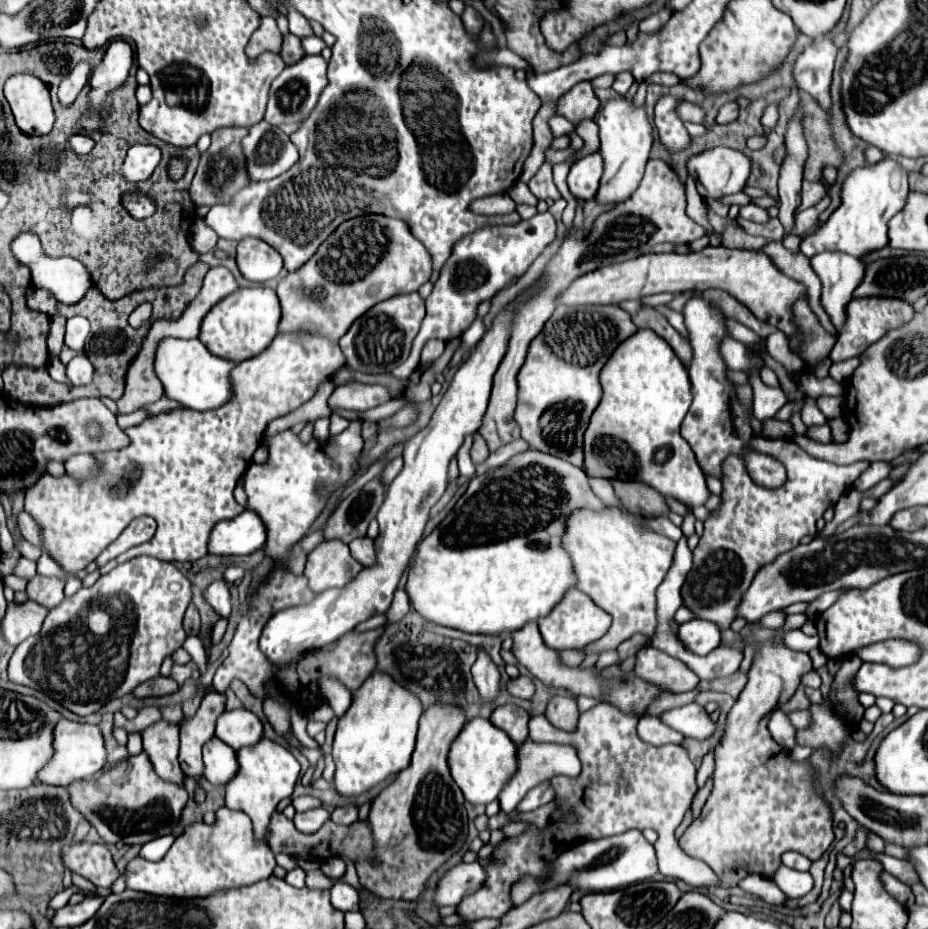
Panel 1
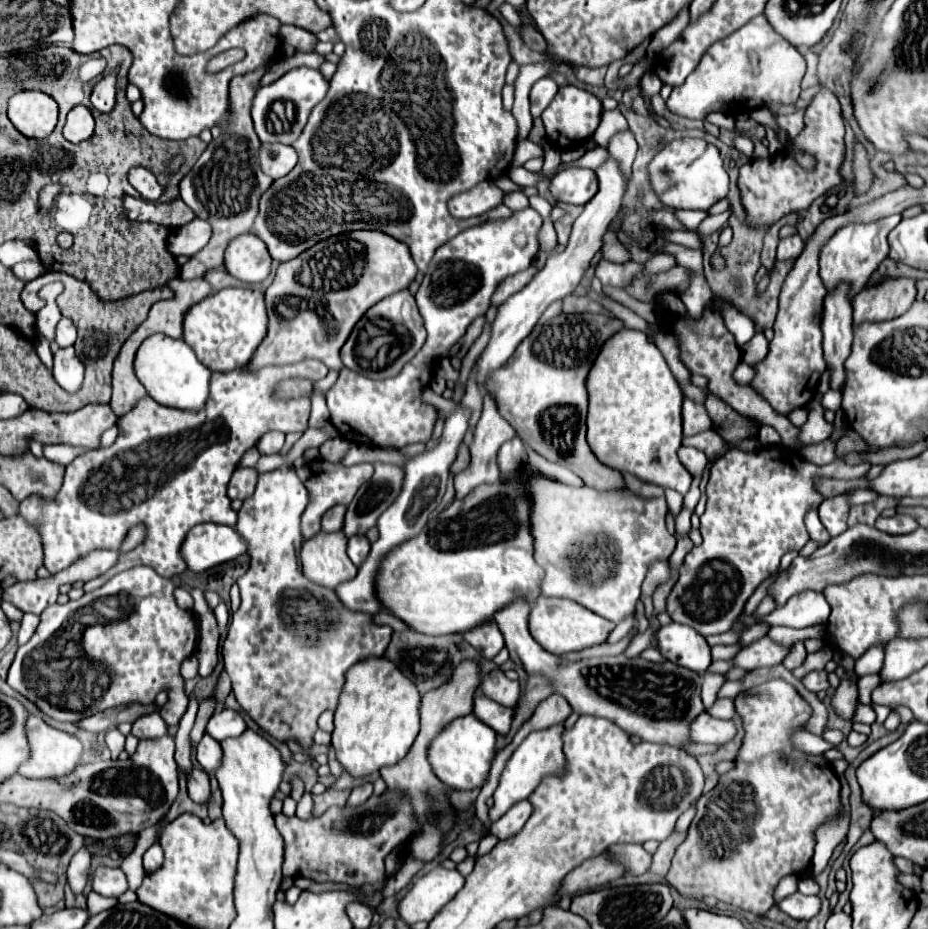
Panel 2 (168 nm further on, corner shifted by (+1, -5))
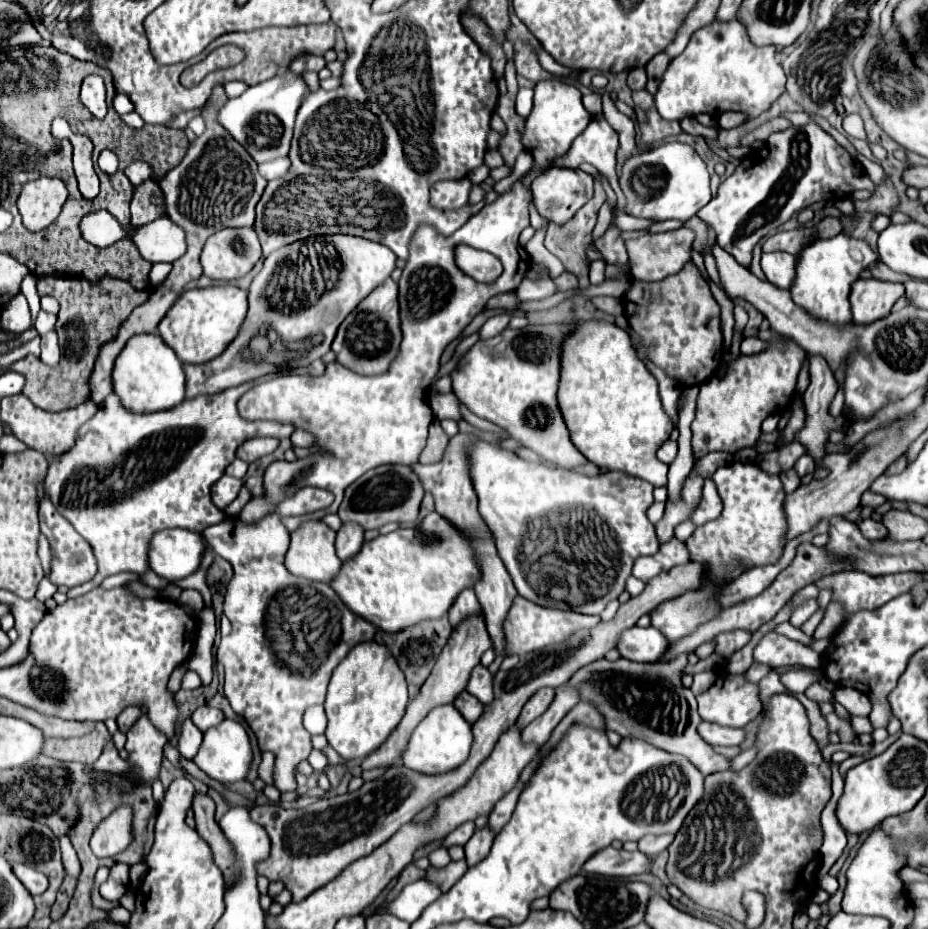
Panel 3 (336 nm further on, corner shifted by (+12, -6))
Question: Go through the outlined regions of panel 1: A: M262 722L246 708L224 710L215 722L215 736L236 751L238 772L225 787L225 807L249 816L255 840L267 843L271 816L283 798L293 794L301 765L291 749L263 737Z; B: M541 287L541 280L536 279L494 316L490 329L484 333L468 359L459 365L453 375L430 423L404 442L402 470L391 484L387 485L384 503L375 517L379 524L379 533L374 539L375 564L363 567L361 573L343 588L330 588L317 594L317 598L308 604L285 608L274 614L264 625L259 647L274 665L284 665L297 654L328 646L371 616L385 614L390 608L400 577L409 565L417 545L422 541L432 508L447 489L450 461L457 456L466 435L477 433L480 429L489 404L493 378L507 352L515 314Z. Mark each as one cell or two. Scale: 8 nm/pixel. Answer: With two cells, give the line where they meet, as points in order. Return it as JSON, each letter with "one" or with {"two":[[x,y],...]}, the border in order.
{"A":{"two":[[262,736],[255,744],[243,745],[236,751]]},"B":"one"}

